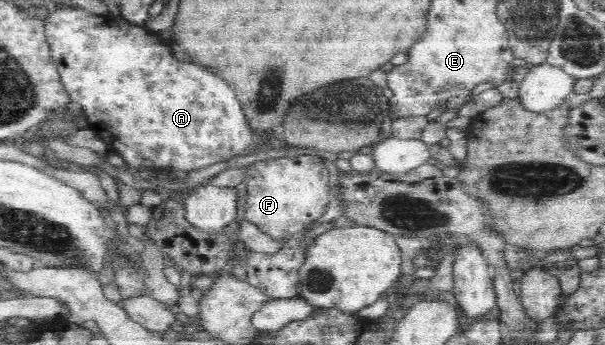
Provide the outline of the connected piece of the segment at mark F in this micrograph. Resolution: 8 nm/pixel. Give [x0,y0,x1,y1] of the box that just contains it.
[243,155,329,299]

